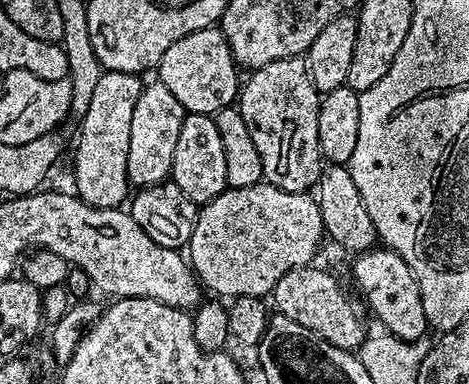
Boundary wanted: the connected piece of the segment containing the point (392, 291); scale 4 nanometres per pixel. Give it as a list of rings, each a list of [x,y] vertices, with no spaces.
[[[388,249],[365,251],[352,261],[357,287],[361,290],[366,305],[373,310],[374,317],[385,326],[382,328],[405,342],[424,338],[430,330],[429,318],[423,309],[423,293],[419,289],[419,281],[411,273],[407,261]]]

